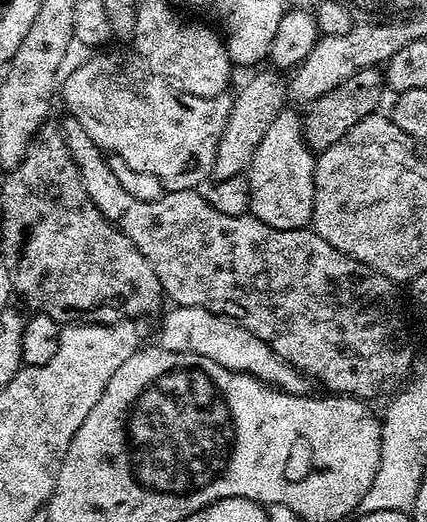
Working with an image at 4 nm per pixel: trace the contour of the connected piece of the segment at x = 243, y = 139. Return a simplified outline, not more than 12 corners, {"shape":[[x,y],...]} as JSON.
{"shape":[[274,69],[233,96],[210,179],[249,168],[287,102]]}

